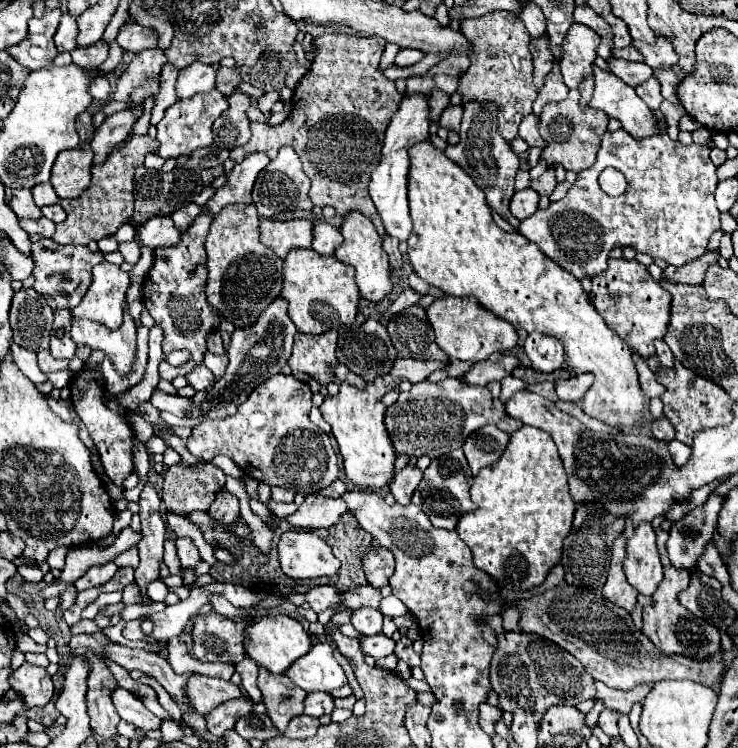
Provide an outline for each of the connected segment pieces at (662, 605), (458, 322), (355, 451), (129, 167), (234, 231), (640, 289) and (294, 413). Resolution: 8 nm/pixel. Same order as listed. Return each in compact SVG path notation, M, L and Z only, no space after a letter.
M661 560L661 564L663 564L663 580L657 592L653 594L653 604L643 610L643 634L663 654L669 654L669 656L681 654L685 658L701 660L701 658L709 658L717 654L717 650L721 650L719 630L707 622L695 622L695 616L689 610L685 610L677 600L677 594L689 586L689 572L677 570L669 560Z
M437 298L429 308L425 308L425 312L433 326L437 346L449 358L475 364L487 360L493 352L509 352L517 346L515 328L509 322L497 318L495 314L489 314L489 310L481 308L475 298Z
M397 358L393 362L393 370L389 374L375 378L373 382L367 382L363 390L349 386L347 382L339 382L339 392L337 394L327 394L323 404L319 406L323 418L331 424L333 436L339 444L339 452L343 456L343 468L347 478L357 484L359 488L365 490L379 490L387 486L393 478L393 462L395 462L395 452L389 440L389 434L383 424L385 416L385 404L381 402L383 394L389 390L395 390L399 382L409 380L413 384L423 382L431 372L441 370L445 362L423 362L415 358Z
M129 136L113 148L105 164L93 166L91 186L75 200L61 200L67 212L65 222L55 226L51 240L57 244L89 244L89 240L101 240L113 236L121 224L127 224L133 214L133 174L143 166L143 158L149 152L149 136Z
M253 204L225 206L211 222L207 240L207 302L235 328L253 326L259 314L281 292L283 260L259 240L259 216Z
M609 260L605 272L593 278L591 302L605 324L617 332L637 354L649 358L655 354L655 340L663 340L669 326L671 294L651 278L645 266L635 260Z
M277 374L257 386L239 406L237 414L225 420L199 422L189 440L189 452L201 460L219 454L229 456L245 474L269 486L285 486L309 496L333 484L339 474L337 456L329 436L309 420L311 390L293 374Z

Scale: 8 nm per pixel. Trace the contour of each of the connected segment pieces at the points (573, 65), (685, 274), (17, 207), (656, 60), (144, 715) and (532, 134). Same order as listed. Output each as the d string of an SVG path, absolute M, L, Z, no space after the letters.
M573 24L563 44L559 68L567 88L581 92L581 108L585 108L593 96L593 60L597 58L595 50L599 42L601 36L589 26Z
M707 250L697 262L689 262L689 266L667 266L663 270L663 276L669 282L681 282L681 284L701 284L705 278L705 270L719 260L719 250Z
M13 190L13 198L9 206L17 214L17 218L29 218L29 220L41 218L41 210L35 206L31 190Z
M657 38L655 44L641 44L641 42L633 42L633 46L643 54L645 64L651 66L653 70L661 70L661 68L673 68L677 64L677 54L673 50L673 46L669 44L667 38Z
M117 688L111 692L111 698L117 708L117 714L125 722L131 722L131 724L139 726L141 730L159 730L161 728L161 718L157 718L153 712L149 712L145 708L145 704L141 700L137 700L129 690Z
M529 114L529 116L525 116L523 118L523 122L521 122L521 126L519 126L519 138L521 140L525 140L527 142L527 146L531 148L531 146L539 146L539 148L543 148L545 146L545 140L539 136L539 132L537 132L537 116L535 114Z

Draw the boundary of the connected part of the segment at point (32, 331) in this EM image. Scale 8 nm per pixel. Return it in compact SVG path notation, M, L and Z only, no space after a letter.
M21 288L15 292L9 312L13 330L13 342L21 348L39 352L49 348L49 332L53 326L53 310L45 298L33 288Z

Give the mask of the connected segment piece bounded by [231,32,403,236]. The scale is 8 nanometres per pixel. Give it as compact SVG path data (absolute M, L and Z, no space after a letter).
M329 32L323 34L321 38L315 40L319 54L309 68L309 72L301 78L295 92L293 92L293 110L289 118L281 126L267 126L267 124L251 124L251 140L241 148L235 148L231 152L231 158L235 162L241 162L245 156L253 152L263 152L269 158L277 156L277 150L281 146L293 146L297 156L303 162L303 172L311 180L311 190L309 198L313 200L315 206L333 206L339 216L347 216L351 212L361 212L367 216L377 232L385 236L383 222L369 198L367 186L371 172L375 170L377 162L381 160L381 146L383 146L383 136L385 136L385 126L389 126L389 118L397 112L397 106L401 102L401 94L397 92L395 84L389 82L377 68L379 60L385 48L383 38L365 38L357 34L347 34L347 32Z

